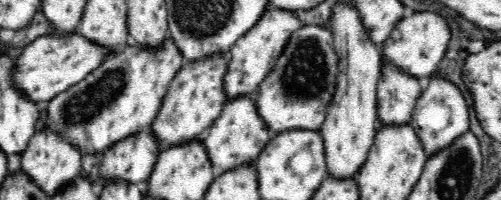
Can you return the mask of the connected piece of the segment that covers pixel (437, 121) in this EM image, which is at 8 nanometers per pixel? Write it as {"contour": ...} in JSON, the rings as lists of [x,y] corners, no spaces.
{"contour":[[[437,77],[430,78],[430,85],[421,93],[417,101],[409,126],[417,135],[421,148],[425,151],[425,160],[439,157],[444,150],[455,144],[469,130],[469,114],[463,96],[449,82]]]}

